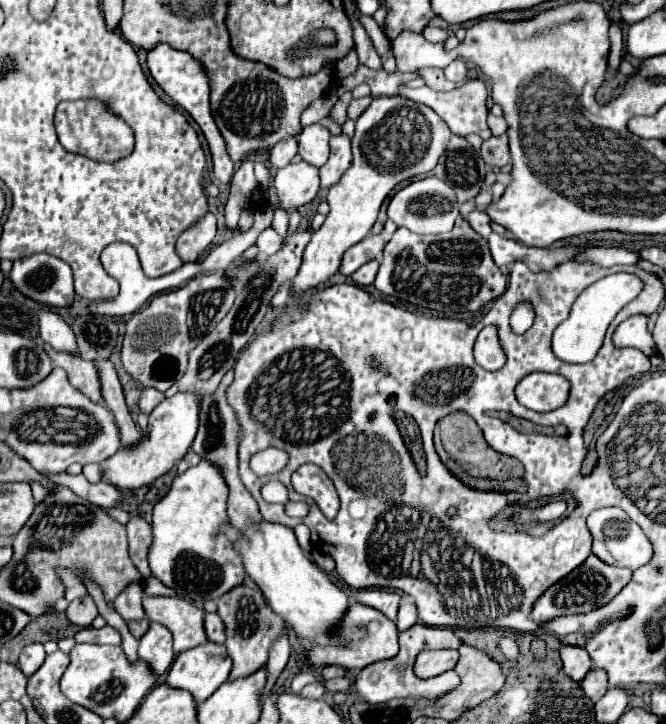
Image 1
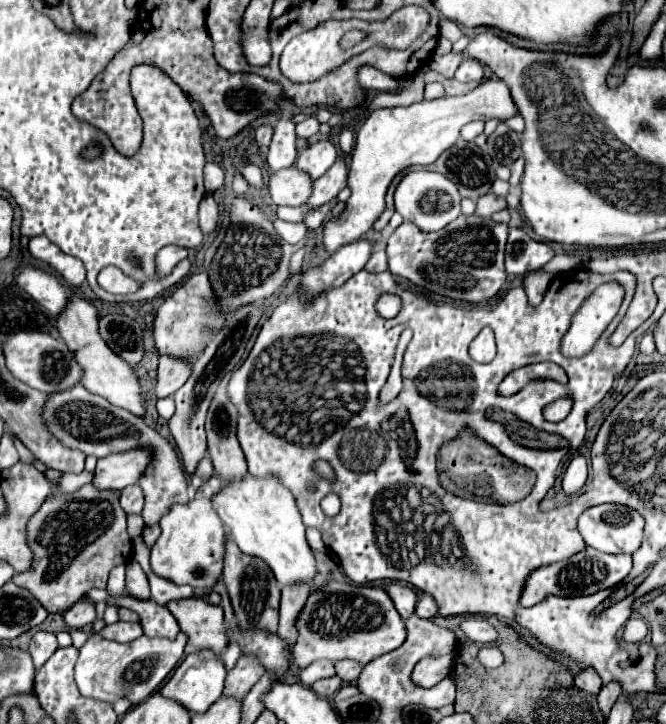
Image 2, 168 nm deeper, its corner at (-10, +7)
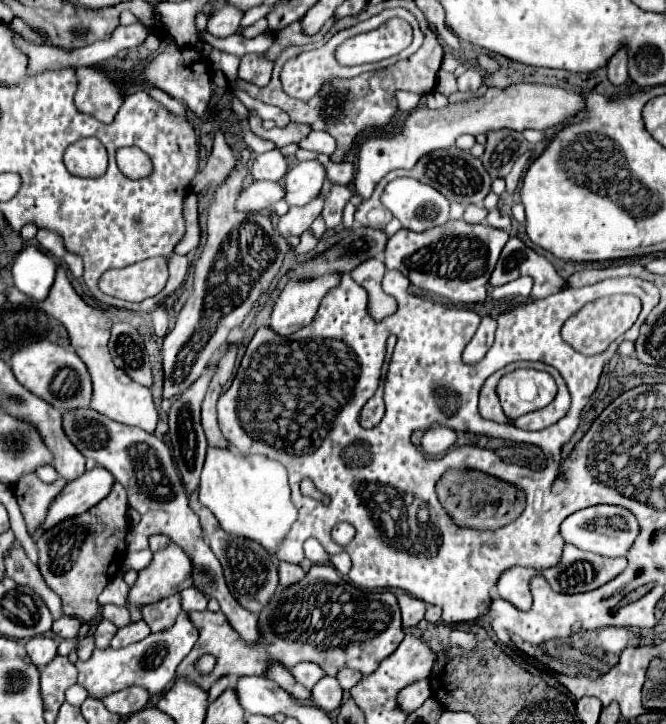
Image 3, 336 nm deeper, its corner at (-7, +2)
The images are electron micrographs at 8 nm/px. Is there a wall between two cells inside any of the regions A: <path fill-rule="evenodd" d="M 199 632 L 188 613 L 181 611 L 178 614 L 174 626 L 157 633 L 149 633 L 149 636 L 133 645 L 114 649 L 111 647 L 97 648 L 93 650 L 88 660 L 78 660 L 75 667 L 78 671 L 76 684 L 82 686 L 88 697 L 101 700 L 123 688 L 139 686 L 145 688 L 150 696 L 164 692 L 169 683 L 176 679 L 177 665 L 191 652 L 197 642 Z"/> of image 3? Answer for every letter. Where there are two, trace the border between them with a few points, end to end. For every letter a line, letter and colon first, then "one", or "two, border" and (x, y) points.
A: one

